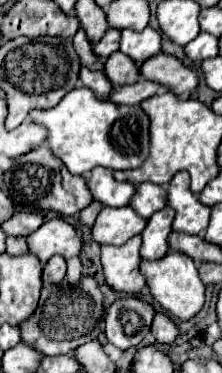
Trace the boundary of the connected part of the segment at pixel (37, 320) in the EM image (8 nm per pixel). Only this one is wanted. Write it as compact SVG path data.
M84 275L78 285L46 285L42 289L42 297L38 309L20 325L22 341L38 349L42 355L64 355L74 353L80 345L88 341L96 341L100 335L98 323L106 319L104 311L104 295L100 291L98 281L92 275Z

